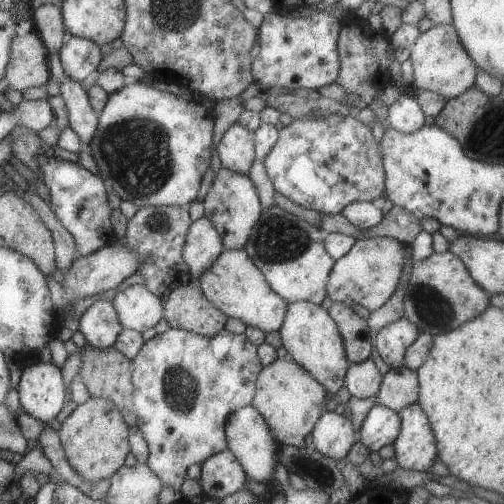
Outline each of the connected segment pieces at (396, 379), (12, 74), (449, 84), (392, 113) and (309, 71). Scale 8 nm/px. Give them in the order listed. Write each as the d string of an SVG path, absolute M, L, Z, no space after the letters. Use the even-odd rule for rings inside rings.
M408 365L390 369L383 376L376 404L384 405L398 412L405 406L419 402L419 378L417 370Z
M34 28L11 40L10 60L6 65L6 82L18 92L26 93L52 79L47 48Z
M432 24L426 32L420 33L410 49L410 59L414 71L412 83L416 85L416 88L435 92L447 99L453 99L459 97L475 84L474 80L478 68L463 47L453 24Z
M402 92L398 102L389 106L387 124L398 132L412 134L425 125L424 117L417 98Z
M328 10L309 17L266 13L257 29L260 51L254 62L251 62L254 81L258 82L263 92L274 86L292 91L295 88L318 90L332 84L338 78L341 67L337 42L342 21Z

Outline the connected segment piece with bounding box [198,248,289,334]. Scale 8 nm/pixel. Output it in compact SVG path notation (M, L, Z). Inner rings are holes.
M225 248L214 264L201 276L198 287L228 318L238 318L246 326L259 328L263 333L279 331L286 318L289 303L274 292L262 271L244 249Z

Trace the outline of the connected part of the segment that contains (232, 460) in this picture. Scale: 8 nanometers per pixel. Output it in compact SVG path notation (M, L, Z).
M228 448L201 464L199 478L204 497L219 501L239 491L248 478L236 455Z

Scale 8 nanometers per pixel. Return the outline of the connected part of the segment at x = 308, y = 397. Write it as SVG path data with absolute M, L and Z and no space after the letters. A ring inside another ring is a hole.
M286 356L262 367L257 376L256 393L252 404L260 411L280 446L292 445L302 448L306 446L304 438L313 431L329 397L322 384L310 376L294 359Z

